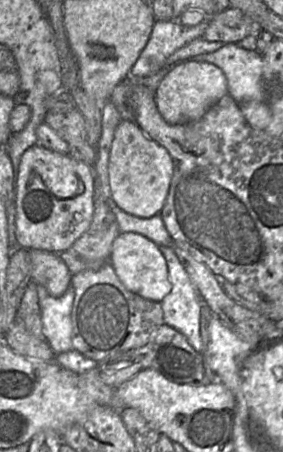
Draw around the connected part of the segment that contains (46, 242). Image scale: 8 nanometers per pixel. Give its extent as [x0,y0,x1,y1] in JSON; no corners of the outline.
[16,144,95,254]

